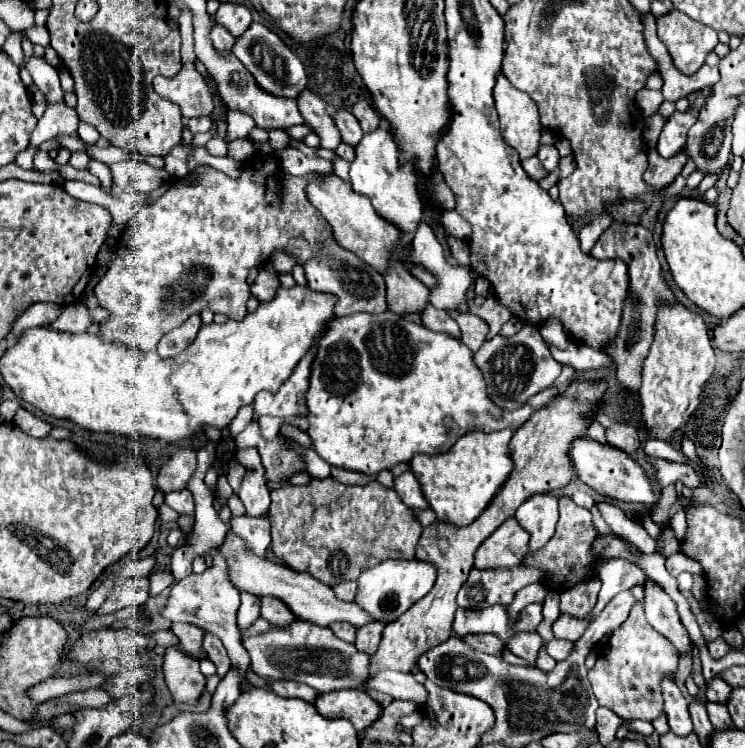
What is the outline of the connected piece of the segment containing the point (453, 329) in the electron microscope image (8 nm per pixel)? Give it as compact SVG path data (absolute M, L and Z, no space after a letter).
M434 306L424 308L424 312L422 312L422 322L424 322L424 326L428 326L428 328L432 328L432 330L446 332L446 334L450 334L452 338L460 338L460 328L458 328L456 320L454 320L448 312L444 312L444 310L438 310L438 308L434 308Z

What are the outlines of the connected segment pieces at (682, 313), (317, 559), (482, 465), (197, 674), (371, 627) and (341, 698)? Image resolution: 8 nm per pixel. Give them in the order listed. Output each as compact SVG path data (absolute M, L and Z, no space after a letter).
M658 302L658 314L656 314L656 324L654 324L654 342L652 342L650 354L646 356L644 366L642 366L642 388L640 388L642 422L650 430L650 436L668 440L674 430L682 428L688 422L690 414L700 404L702 386L712 376L712 372L714 372L714 350L710 344L708 326L702 320L702 316L684 308L680 302L674 302L674 304Z
M310 478L306 486L286 484L272 490L268 518L272 524L274 554L293 570L308 572L328 586L334 586L344 578L358 578L366 568L372 568L386 558L414 558L416 544L422 536L422 526L414 510L402 502L394 488L386 488L376 480L366 486L346 486L334 478Z
M504 428L498 432L474 430L458 438L458 442L444 454L418 454L410 460L410 470L420 482L424 498L428 500L440 522L466 526L480 516L480 512L488 506L488 502L494 498L512 470L508 452L510 438L512 428Z
M174 644L166 650L162 668L164 668L166 684L172 692L172 698L176 702L196 704L196 700L200 698L206 686L206 676L200 672L198 660L184 654L180 650L180 644Z
M368 622L362 628L358 628L358 636L356 636L356 648L368 654L374 654L380 646L382 640L382 630L384 624L382 622Z
M356 688L318 694L314 706L324 718L350 720L358 732L370 726L382 712L382 706L376 700L372 700L364 690Z

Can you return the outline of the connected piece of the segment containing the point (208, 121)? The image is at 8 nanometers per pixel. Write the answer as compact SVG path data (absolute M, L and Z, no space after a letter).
M200 116L200 118L190 118L186 124L192 130L192 134L196 134L196 132L208 132L212 128L214 120L212 120L212 116Z

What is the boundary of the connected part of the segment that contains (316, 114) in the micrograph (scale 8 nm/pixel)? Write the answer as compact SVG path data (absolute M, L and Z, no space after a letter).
M302 90L296 100L298 100L298 108L302 110L306 124L310 124L314 128L314 132L320 136L322 148L336 150L338 144L342 142L342 138L340 138L338 128L334 126L332 116L328 116L328 112L326 112L326 104L310 90Z

